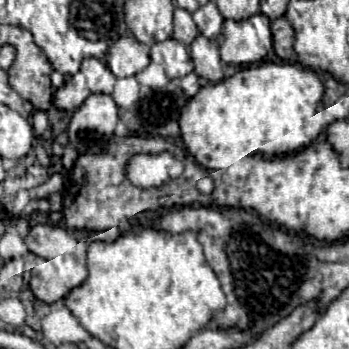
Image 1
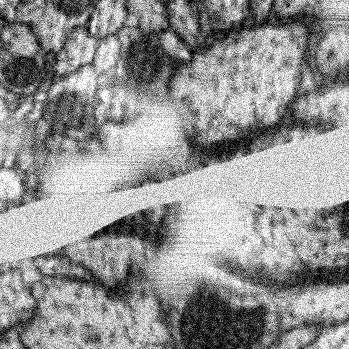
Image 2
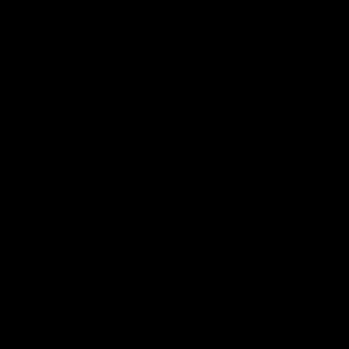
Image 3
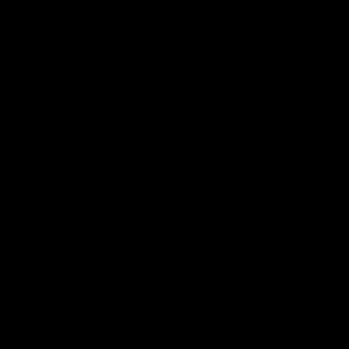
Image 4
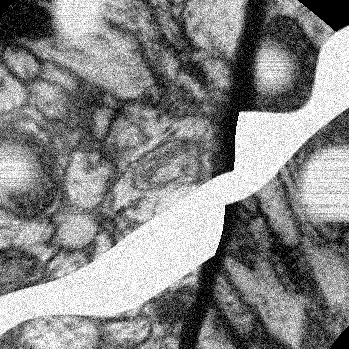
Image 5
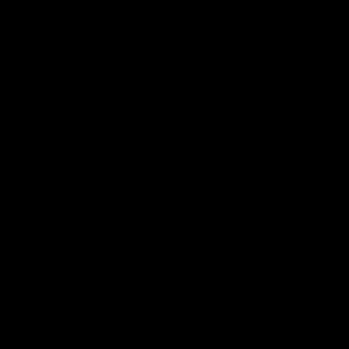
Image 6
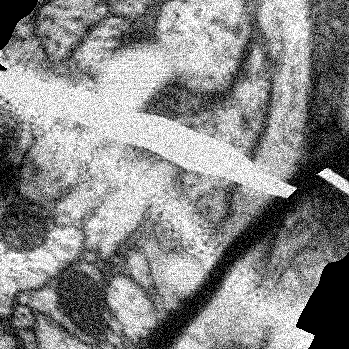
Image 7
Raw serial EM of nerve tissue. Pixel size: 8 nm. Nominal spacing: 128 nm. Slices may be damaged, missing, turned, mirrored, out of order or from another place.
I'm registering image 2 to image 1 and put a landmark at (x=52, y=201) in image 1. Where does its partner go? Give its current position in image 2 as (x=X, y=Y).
(x=29, y=166)

